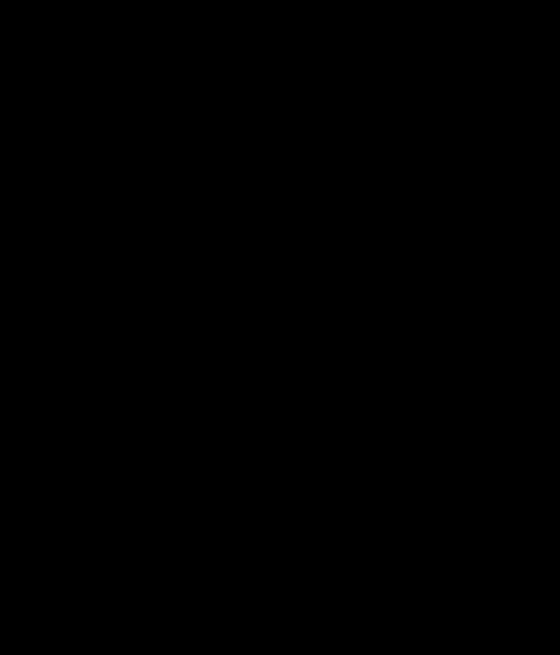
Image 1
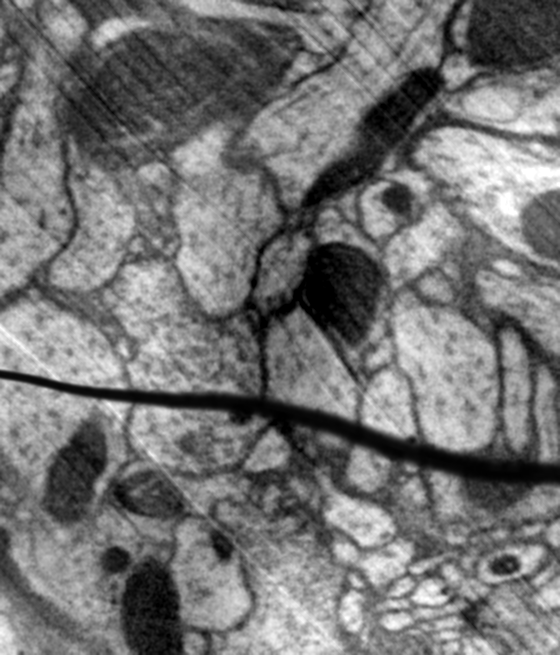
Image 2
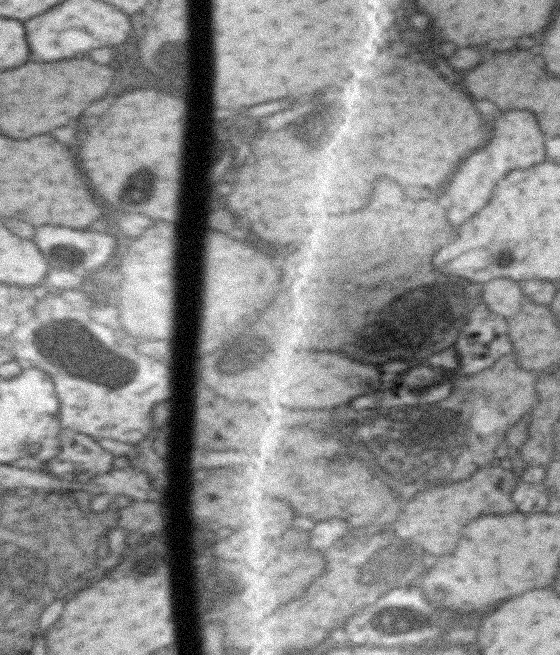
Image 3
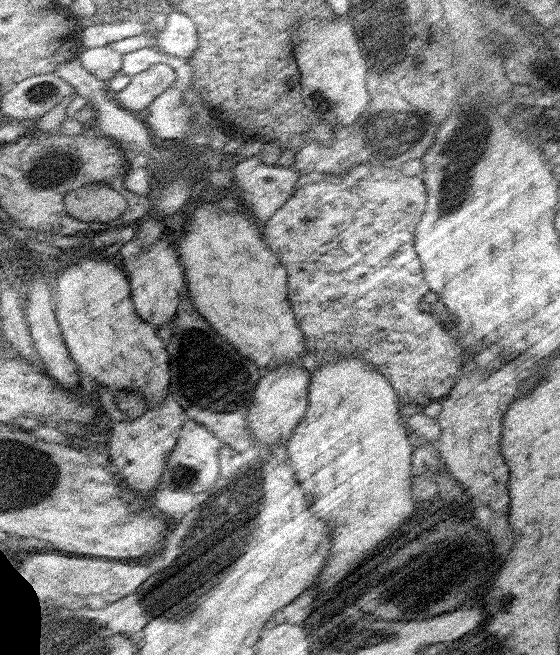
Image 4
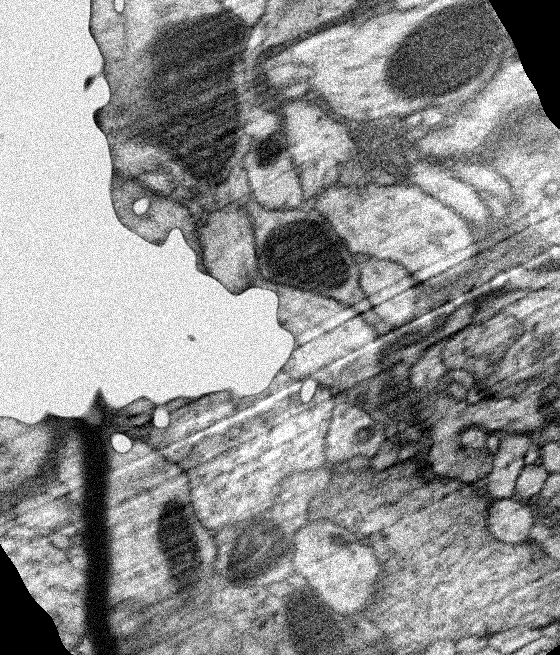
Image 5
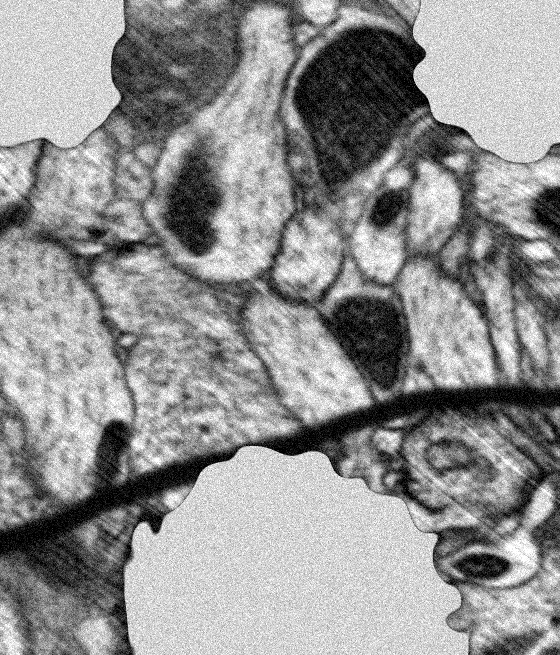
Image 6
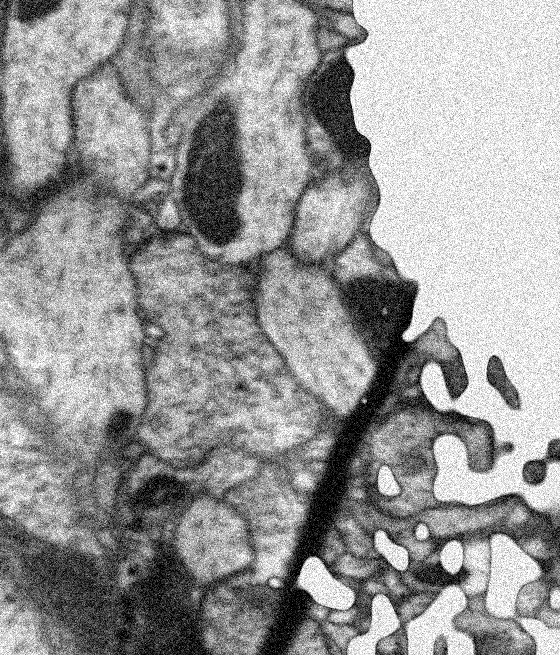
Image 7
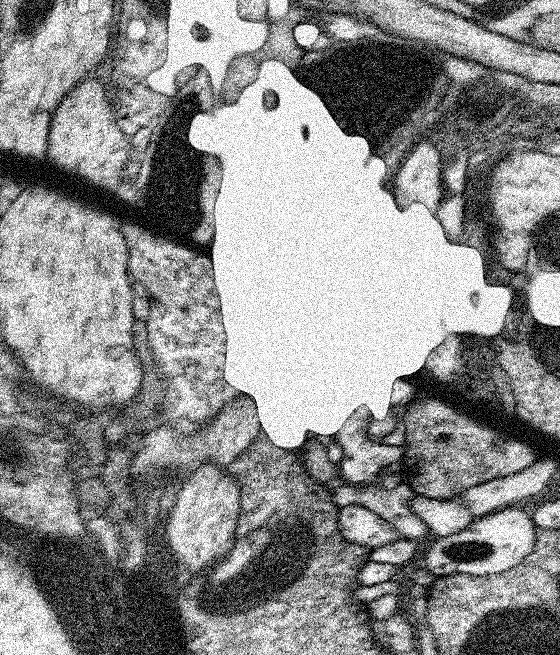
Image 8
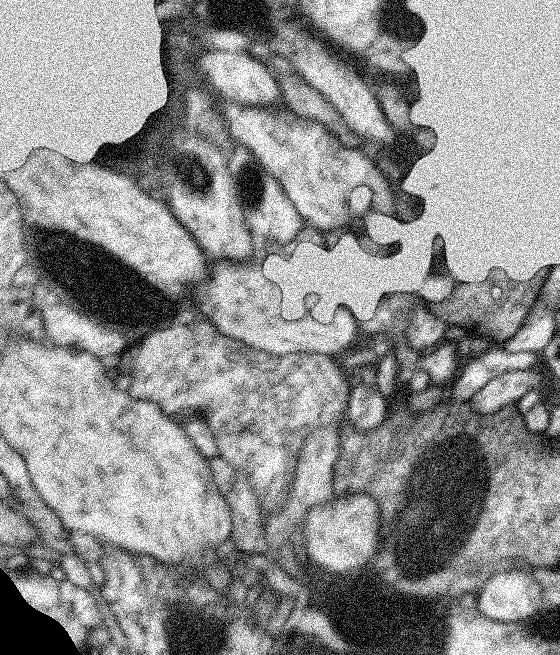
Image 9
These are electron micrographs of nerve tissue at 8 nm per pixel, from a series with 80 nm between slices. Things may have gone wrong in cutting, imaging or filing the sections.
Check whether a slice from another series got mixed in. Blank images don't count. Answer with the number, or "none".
3

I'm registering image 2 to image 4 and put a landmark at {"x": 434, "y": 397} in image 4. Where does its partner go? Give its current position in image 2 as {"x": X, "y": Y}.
{"x": 136, "y": 258}

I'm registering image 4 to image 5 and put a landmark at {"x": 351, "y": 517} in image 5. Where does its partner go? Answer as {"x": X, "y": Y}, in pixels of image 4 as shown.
{"x": 301, "y": 121}

